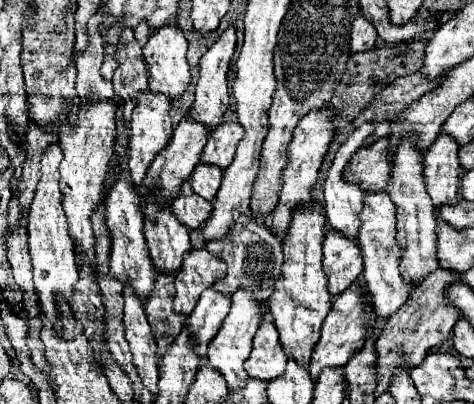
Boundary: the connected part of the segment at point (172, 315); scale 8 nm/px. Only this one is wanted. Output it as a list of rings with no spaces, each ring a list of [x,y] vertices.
[[[158,276],[154,282],[154,294],[148,298],[144,310],[152,326],[152,334],[158,344],[158,354],[164,356],[168,346],[182,332],[186,318],[172,308],[174,300],[174,276]]]

